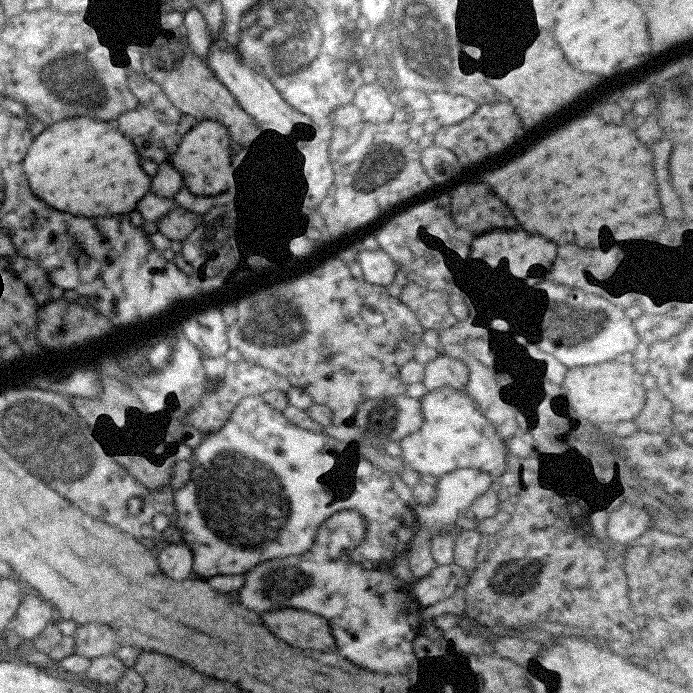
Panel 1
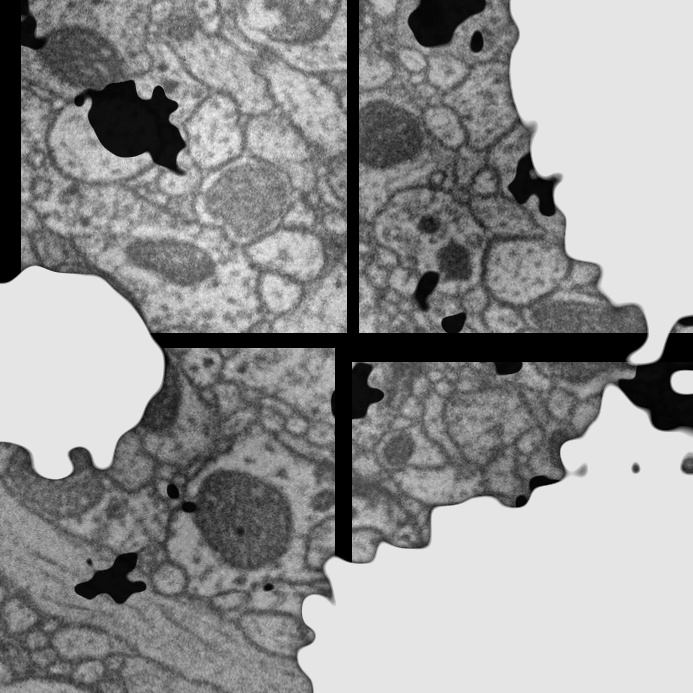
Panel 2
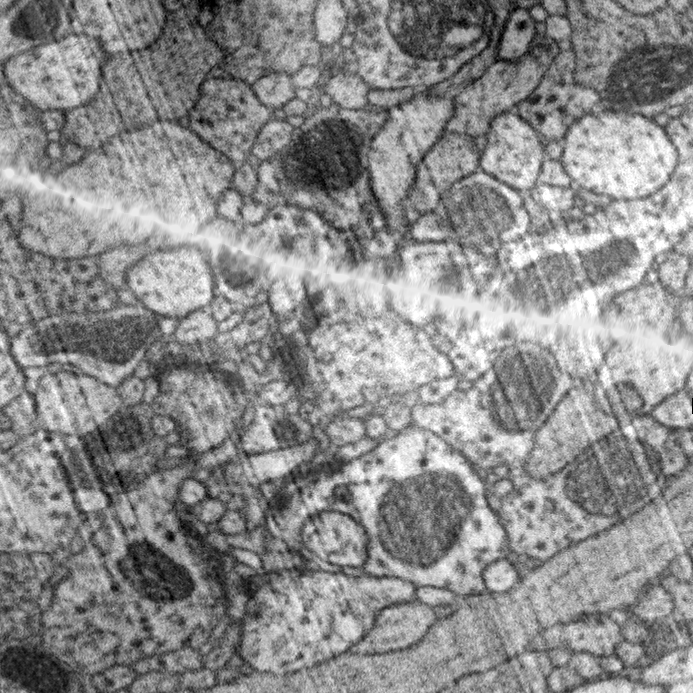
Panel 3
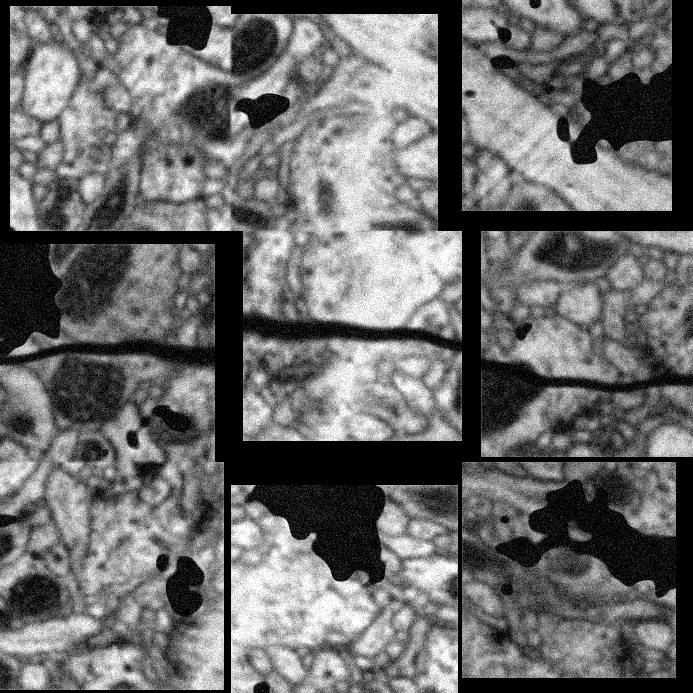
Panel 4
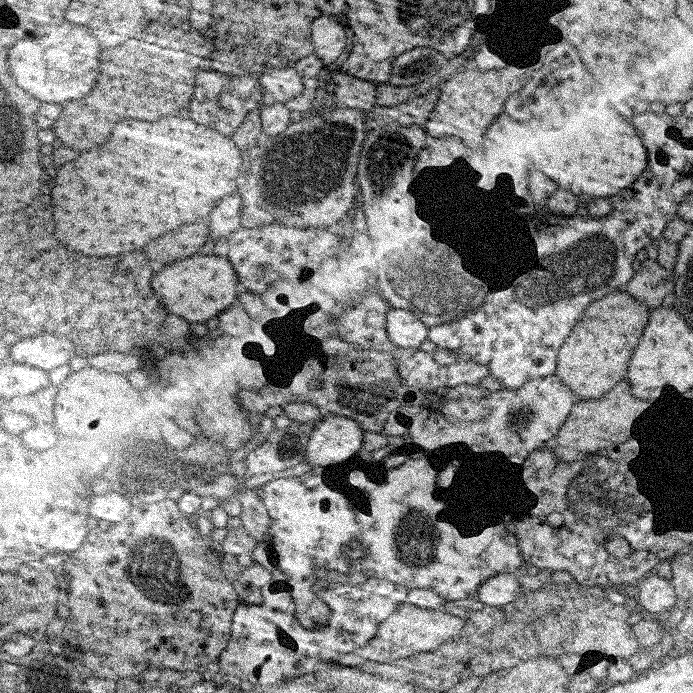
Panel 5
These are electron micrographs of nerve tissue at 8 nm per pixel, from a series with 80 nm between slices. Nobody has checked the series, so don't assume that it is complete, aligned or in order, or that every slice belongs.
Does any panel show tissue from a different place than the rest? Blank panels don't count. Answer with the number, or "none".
4

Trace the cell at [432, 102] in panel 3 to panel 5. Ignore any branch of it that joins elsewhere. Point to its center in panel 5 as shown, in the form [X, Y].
[387, 163]

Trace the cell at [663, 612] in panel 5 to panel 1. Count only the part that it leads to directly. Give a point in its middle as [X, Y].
[32, 617]

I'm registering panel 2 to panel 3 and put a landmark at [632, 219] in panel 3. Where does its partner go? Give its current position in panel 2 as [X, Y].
[93, 202]

